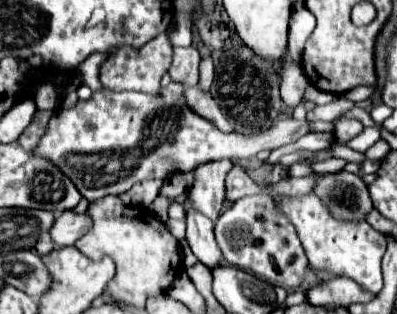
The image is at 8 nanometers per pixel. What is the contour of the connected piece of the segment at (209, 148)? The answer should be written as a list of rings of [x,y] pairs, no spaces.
[[[171,82],[157,96],[113,90],[93,92],[91,100],[79,100],[73,108],[61,110],[51,118],[35,154],[59,166],[81,196],[93,202],[109,194],[123,194],[141,180],[167,178],[173,168],[189,172],[211,160],[251,158],[261,150],[291,144],[309,132],[309,120],[287,118],[259,134],[223,134],[205,118],[191,112],[183,102],[183,84]]]

